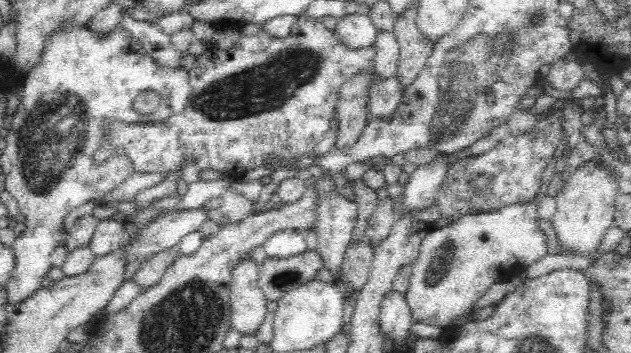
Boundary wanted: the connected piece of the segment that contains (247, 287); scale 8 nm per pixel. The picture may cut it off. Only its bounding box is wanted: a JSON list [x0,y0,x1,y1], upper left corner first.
[230,261,268,335]

